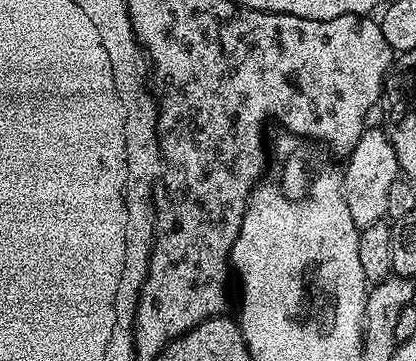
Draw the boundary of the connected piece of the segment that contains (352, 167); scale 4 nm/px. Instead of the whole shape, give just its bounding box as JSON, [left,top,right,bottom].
[342,128,400,228]

